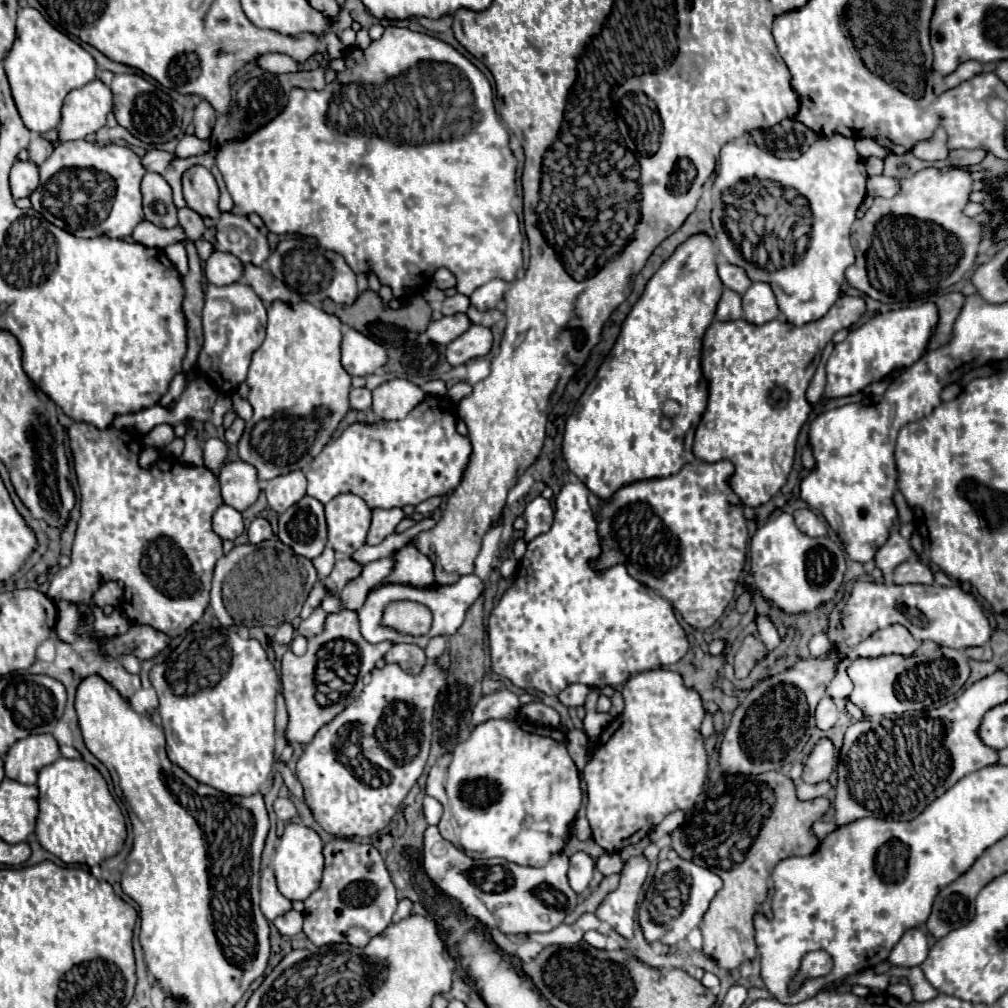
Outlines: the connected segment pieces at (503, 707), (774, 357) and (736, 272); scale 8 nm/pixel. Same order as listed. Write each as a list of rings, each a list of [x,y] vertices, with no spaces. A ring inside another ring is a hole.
[[[500,690],[496,694],[488,694],[488,696],[480,698],[480,702],[474,708],[470,730],[482,722],[488,722],[488,720],[517,719],[519,714],[518,696],[508,690]]]
[[[842,296],[826,316],[816,322],[804,324],[802,328],[796,328],[782,320],[772,320],[762,326],[748,324],[746,320],[732,320],[712,322],[712,326],[706,330],[702,348],[702,372],[708,382],[708,406],[696,428],[692,450],[694,456],[704,462],[730,460],[734,464],[736,472],[732,476],[732,488],[746,506],[756,508],[766,504],[786,484],[786,476],[790,474],[794,464],[796,438],[810,412],[810,404],[804,398],[808,388],[806,368],[838,330],[858,322],[864,312],[866,304],[862,298]]]
[[[720,262],[718,264],[718,276],[722,280],[722,284],[738,294],[744,294],[750,288],[750,278],[746,276],[746,272],[738,266],[732,266],[728,262]]]

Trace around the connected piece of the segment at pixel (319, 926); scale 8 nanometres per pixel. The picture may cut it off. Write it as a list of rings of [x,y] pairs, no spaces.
[[[332,838],[324,844],[324,876],[320,888],[304,900],[304,934],[316,944],[346,942],[366,946],[380,934],[396,910],[398,898],[380,852],[372,844],[354,842],[352,838]]]

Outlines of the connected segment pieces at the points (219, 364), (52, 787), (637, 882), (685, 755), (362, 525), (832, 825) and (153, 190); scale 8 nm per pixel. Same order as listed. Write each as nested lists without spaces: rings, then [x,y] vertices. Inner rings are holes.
[[[208,284],[206,304],[202,312],[204,348],[198,358],[198,370],[206,374],[214,386],[232,394],[240,382],[246,380],[250,356],[262,344],[266,336],[266,308],[248,284],[230,284],[230,288],[218,288]]]
[[[58,758],[54,764],[42,768],[38,774],[38,820],[36,820],[36,836],[42,848],[46,848],[50,854],[58,856],[66,864],[88,864],[96,866],[98,862],[118,854],[122,850],[122,844],[126,840],[126,822],[120,812],[120,806],[114,802],[106,780],[102,774],[84,760],[68,760]]]
[[[644,856],[630,858],[622,870],[620,886],[614,892],[610,892],[596,910],[596,916],[608,926],[612,926],[624,938],[634,936],[634,918],[646,874],[648,860]]]
[[[646,670],[634,674],[622,688],[624,712],[600,734],[582,778],[588,786],[586,818],[594,842],[606,852],[620,852],[632,836],[644,838],[674,810],[690,810],[702,792],[708,756],[700,724],[706,708],[700,694],[688,688],[678,672]]]
[[[342,494],[326,504],[328,544],[338,552],[352,556],[364,542],[370,528],[370,508],[354,494]]]
[[[818,820],[816,824],[814,824],[814,834],[816,834],[816,838],[818,840],[824,840],[830,832],[834,832],[838,828],[838,824],[836,822],[822,822],[822,820]]]
[[[148,172],[144,176],[142,194],[144,194],[146,220],[162,228],[174,228],[178,224],[176,206],[172,202],[172,188],[160,174]]]

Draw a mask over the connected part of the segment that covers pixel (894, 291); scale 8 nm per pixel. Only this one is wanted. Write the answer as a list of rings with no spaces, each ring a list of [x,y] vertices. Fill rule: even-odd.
[[[926,168],[922,172],[916,172],[912,178],[902,180],[900,192],[894,198],[890,200],[876,198],[870,210],[864,214],[864,218],[856,220],[852,226],[856,262],[846,270],[848,284],[874,300],[880,300],[882,304],[896,304],[896,302],[922,304],[928,300],[928,296],[932,300],[936,298],[936,294],[942,292],[942,288],[960,282],[962,276],[972,268],[980,246],[980,224],[962,214],[962,208],[968,204],[970,192],[972,192],[970,172],[962,168],[950,168],[946,172]]]

